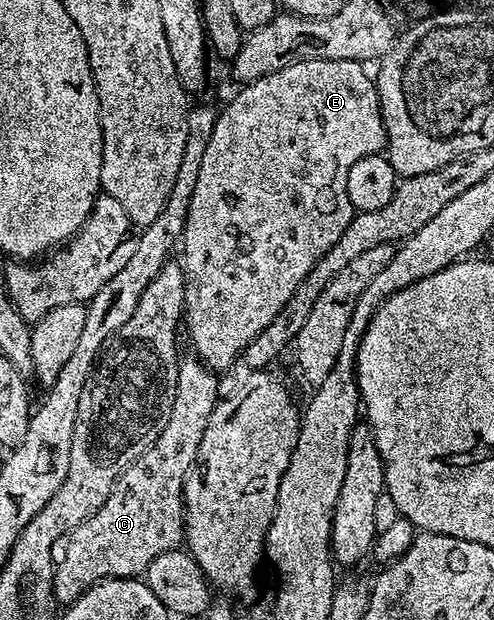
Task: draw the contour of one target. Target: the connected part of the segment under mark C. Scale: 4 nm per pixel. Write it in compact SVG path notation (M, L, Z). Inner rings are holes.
M188 355L181 360L178 367L178 383L174 391L174 407L170 411L170 419L166 419L166 427L162 427L162 435L154 439L154 443L134 463L130 463L122 471L122 475L114 483L106 503L90 515L78 527L66 531L52 548L52 564L66 569L66 581L72 585L72 595L77 601L91 585L103 581L105 577L139 578L146 567L158 559L166 551L177 548L184 540L184 480L192 466L196 464L196 453L200 450L202 435L206 431L206 423L214 411L217 400L218 377L203 361Z

